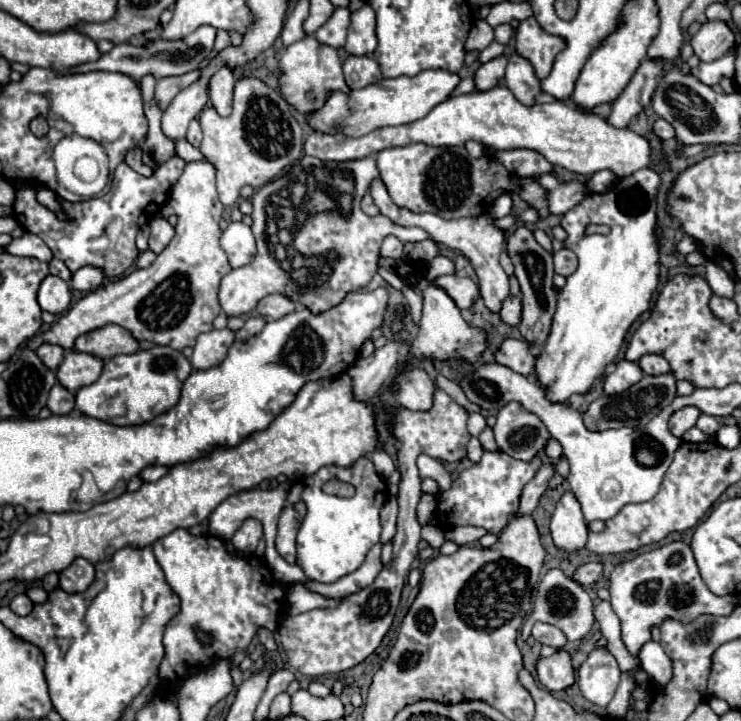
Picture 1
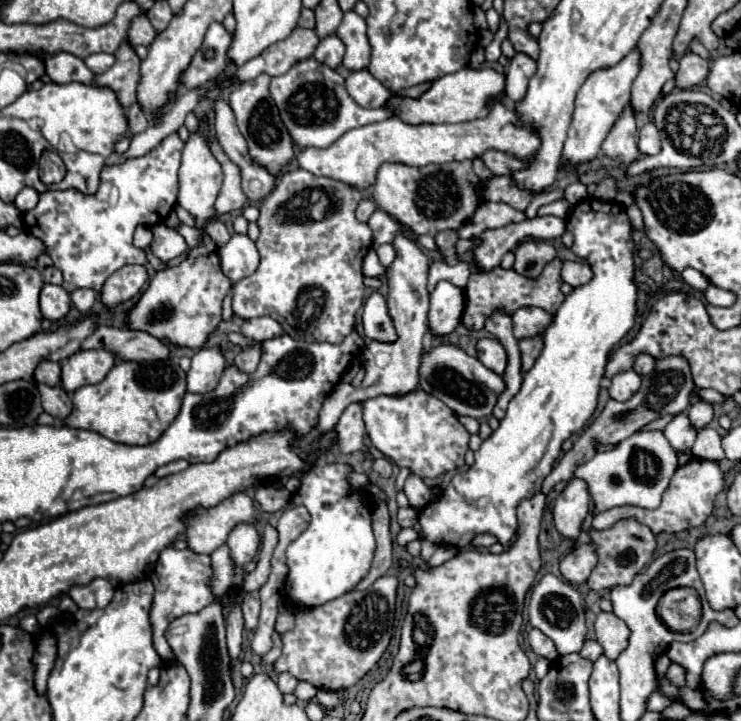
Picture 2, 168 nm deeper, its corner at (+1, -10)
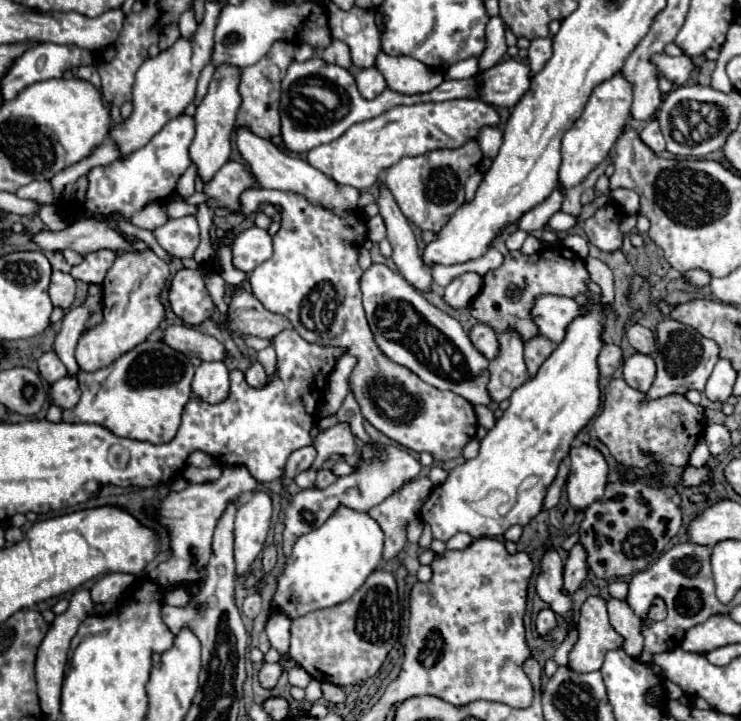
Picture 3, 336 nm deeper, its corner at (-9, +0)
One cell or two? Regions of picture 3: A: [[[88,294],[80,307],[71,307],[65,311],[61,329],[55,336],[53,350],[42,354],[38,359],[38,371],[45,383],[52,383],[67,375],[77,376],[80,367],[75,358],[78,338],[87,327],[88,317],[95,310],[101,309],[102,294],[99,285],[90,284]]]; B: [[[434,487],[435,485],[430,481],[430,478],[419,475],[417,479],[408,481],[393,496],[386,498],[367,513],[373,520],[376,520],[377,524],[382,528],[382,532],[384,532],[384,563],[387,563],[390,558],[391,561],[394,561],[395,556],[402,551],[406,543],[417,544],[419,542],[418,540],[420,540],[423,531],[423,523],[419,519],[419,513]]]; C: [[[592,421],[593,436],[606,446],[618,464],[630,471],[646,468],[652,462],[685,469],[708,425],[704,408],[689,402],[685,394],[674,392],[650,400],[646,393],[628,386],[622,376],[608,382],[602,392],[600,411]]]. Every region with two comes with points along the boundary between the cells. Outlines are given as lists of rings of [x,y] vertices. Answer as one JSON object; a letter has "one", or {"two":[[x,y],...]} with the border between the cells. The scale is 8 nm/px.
{"A":{"two":[[52,351],[66,368],[67,374]]},"B":{"two":[[418,517],[413,518],[406,526],[407,542]]},"C":"one"}

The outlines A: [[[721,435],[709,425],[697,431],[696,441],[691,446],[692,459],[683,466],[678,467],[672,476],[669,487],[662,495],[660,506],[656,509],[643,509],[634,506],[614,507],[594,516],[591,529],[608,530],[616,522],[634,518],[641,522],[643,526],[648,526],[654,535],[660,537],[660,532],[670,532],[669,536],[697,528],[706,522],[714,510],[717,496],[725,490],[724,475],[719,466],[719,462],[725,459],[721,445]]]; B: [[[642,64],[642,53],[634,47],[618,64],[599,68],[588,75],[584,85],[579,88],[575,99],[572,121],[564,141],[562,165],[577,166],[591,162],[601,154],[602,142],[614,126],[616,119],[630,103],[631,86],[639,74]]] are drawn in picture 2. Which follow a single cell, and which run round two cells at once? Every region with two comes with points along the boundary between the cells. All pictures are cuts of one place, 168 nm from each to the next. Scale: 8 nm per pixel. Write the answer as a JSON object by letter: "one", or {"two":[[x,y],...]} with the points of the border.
{"A":{"two":[[693,457],[714,459],[718,462]]},"B":"one"}

